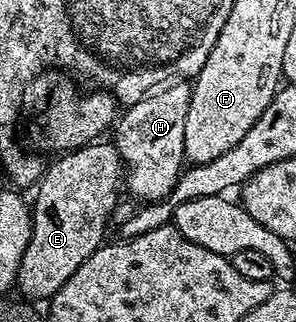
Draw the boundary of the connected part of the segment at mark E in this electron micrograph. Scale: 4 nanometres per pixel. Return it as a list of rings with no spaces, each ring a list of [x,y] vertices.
[[[107,139],[64,153],[44,168],[37,182],[39,194],[30,206],[32,237],[21,257],[17,278],[17,289],[24,298],[54,297],[73,271],[99,250],[105,241],[103,232],[109,229],[110,213],[121,200],[119,189],[121,193],[124,181],[119,148]]]

